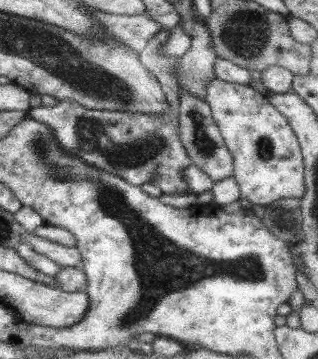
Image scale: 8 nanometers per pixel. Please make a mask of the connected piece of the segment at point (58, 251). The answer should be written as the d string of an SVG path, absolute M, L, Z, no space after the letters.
M25 233L21 236L25 243L29 243L37 253L45 255L61 268L81 268L81 256L75 247L59 245L43 239L35 233Z

